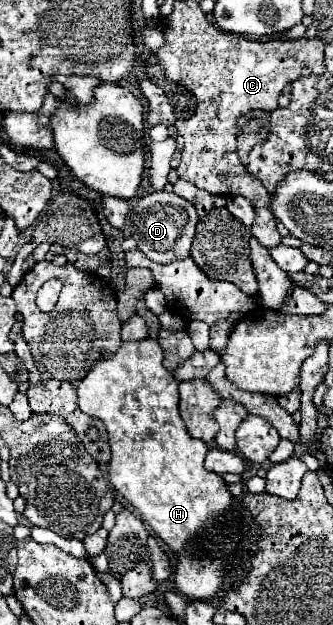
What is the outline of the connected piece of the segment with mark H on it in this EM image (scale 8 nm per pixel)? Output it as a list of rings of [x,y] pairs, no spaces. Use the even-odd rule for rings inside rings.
[[[143,339],[139,343],[123,343],[111,357],[95,363],[77,389],[79,409],[87,415],[99,417],[109,433],[111,461],[109,483],[123,499],[135,507],[141,519],[167,543],[175,545],[177,567],[175,585],[181,585],[183,597],[191,601],[219,599],[223,581],[227,577],[241,577],[243,567],[237,567],[239,555],[243,555],[243,543],[251,537],[251,527],[245,527],[239,517],[231,517],[233,495],[221,475],[205,469],[207,443],[189,437],[185,423],[179,415],[179,391],[175,377],[163,367],[163,349],[155,339]],[[219,517],[225,517],[225,525],[219,527]]]

